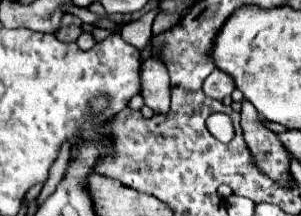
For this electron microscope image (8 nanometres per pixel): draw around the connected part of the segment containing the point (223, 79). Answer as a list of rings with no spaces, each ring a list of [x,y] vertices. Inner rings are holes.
[[[214,69],[206,77],[206,81],[202,85],[202,91],[204,91],[206,97],[212,97],[212,99],[220,99],[222,101],[226,95],[230,95],[234,91],[234,81],[226,73],[220,73],[218,69]]]

